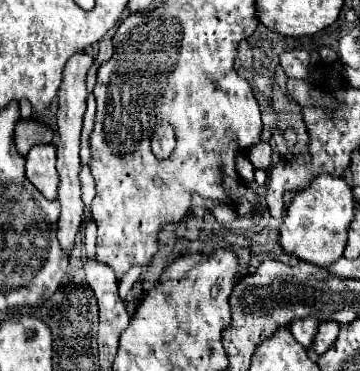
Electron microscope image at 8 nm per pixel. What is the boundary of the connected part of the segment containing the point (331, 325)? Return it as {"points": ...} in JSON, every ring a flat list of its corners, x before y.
{"points":[[321,321,319,323,319,331,317,331,317,337,313,343,313,349,317,355,325,353,325,349,329,349,329,345,333,345,333,341,339,335,339,329,341,329,341,325,335,321]]}

